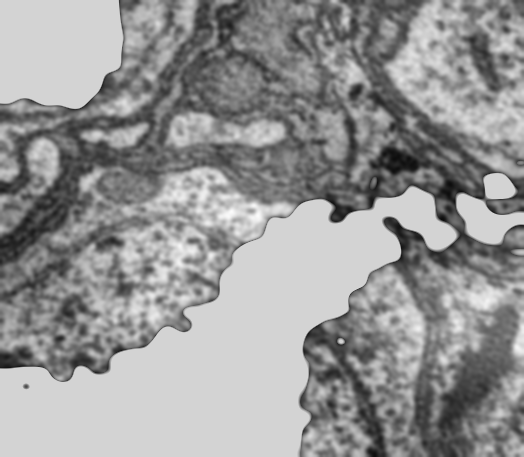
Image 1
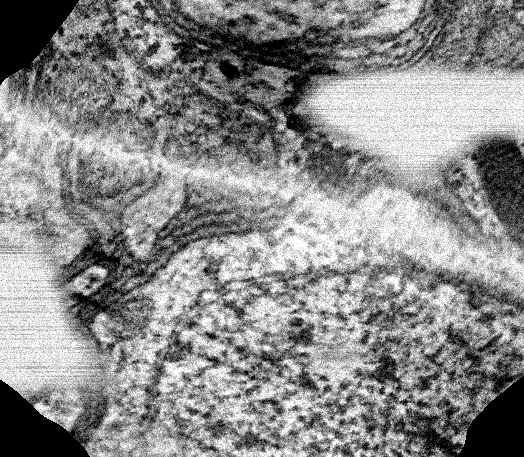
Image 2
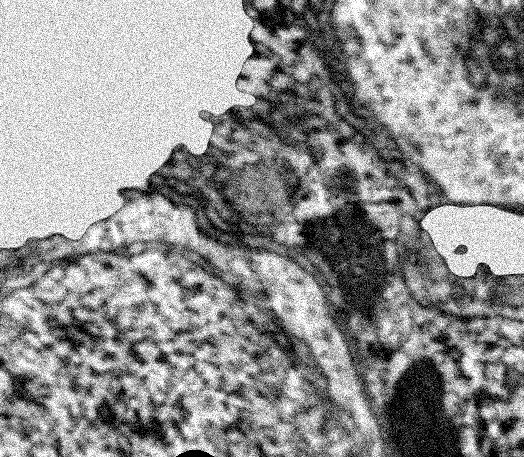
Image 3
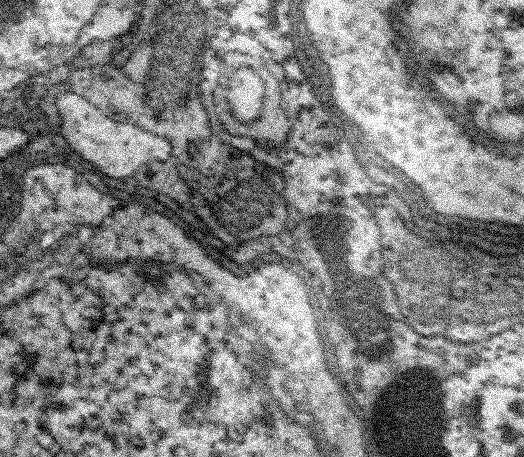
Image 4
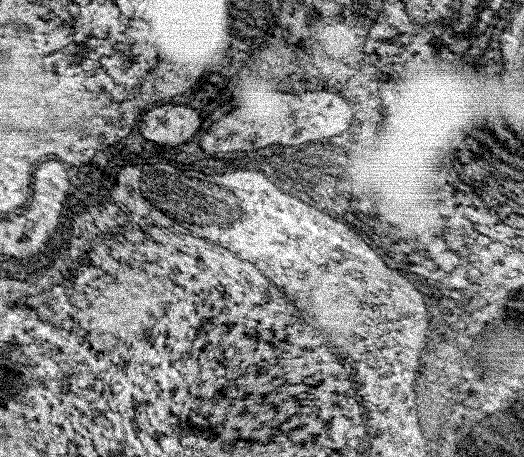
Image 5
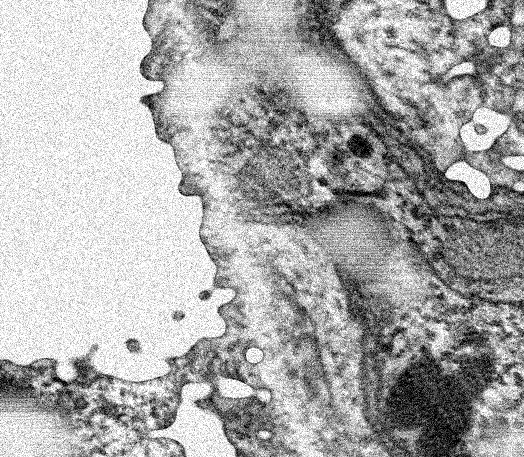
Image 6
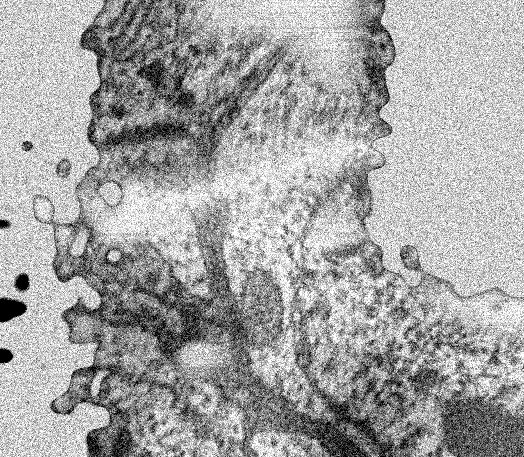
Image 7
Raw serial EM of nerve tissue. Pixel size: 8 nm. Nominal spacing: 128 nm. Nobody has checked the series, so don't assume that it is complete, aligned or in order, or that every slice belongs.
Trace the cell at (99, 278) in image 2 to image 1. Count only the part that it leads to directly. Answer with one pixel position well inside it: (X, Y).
(118, 138)

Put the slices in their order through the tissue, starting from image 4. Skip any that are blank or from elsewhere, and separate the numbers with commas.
4, 3, 6, 2, 1, 7, 5

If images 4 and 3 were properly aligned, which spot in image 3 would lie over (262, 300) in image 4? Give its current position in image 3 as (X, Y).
(265, 303)

